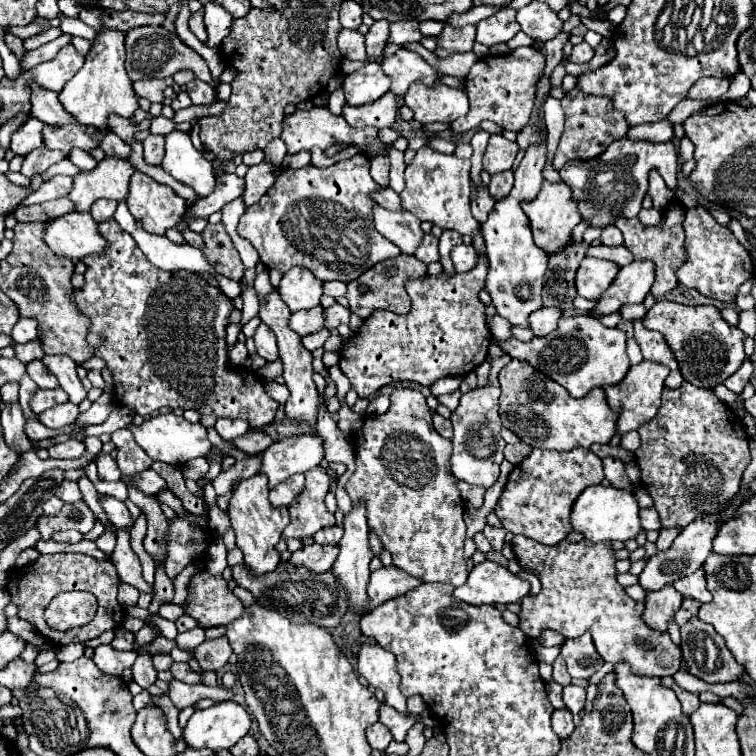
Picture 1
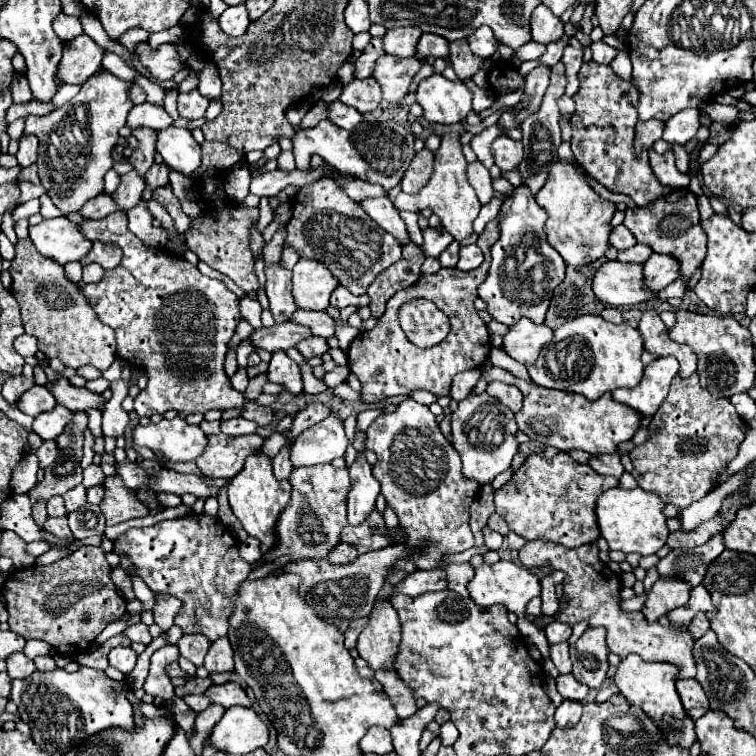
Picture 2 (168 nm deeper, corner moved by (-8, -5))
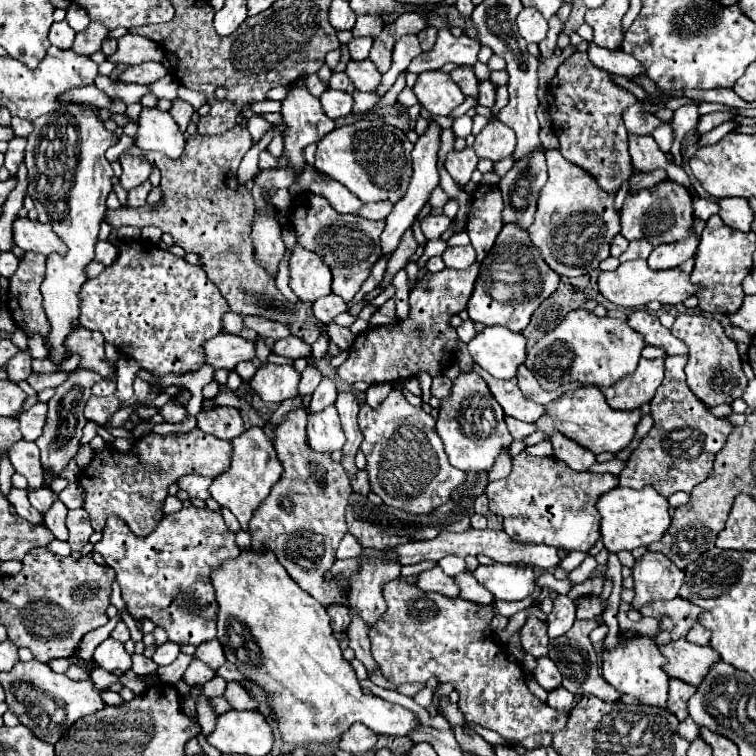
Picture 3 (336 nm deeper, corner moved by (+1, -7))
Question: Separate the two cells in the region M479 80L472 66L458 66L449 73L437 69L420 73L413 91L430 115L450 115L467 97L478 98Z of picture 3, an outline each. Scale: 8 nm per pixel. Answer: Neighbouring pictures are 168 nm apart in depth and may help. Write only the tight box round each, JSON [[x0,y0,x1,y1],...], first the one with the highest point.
[[450,66,479,98],[413,71,466,115]]

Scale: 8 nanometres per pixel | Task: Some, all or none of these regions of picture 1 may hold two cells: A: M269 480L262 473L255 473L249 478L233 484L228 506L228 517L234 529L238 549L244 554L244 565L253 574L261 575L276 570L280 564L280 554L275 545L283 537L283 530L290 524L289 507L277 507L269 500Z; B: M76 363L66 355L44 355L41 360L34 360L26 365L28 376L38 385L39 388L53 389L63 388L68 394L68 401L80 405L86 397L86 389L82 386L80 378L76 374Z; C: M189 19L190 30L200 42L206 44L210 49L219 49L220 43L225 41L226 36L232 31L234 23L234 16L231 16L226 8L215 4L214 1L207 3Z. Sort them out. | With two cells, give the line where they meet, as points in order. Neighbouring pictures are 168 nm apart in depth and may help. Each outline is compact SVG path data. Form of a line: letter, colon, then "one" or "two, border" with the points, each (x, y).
A: one
B: two, border (42, 361), (56, 377), (60, 386)
C: two, border (203, 6), (203, 24), (207, 32), (206, 43)

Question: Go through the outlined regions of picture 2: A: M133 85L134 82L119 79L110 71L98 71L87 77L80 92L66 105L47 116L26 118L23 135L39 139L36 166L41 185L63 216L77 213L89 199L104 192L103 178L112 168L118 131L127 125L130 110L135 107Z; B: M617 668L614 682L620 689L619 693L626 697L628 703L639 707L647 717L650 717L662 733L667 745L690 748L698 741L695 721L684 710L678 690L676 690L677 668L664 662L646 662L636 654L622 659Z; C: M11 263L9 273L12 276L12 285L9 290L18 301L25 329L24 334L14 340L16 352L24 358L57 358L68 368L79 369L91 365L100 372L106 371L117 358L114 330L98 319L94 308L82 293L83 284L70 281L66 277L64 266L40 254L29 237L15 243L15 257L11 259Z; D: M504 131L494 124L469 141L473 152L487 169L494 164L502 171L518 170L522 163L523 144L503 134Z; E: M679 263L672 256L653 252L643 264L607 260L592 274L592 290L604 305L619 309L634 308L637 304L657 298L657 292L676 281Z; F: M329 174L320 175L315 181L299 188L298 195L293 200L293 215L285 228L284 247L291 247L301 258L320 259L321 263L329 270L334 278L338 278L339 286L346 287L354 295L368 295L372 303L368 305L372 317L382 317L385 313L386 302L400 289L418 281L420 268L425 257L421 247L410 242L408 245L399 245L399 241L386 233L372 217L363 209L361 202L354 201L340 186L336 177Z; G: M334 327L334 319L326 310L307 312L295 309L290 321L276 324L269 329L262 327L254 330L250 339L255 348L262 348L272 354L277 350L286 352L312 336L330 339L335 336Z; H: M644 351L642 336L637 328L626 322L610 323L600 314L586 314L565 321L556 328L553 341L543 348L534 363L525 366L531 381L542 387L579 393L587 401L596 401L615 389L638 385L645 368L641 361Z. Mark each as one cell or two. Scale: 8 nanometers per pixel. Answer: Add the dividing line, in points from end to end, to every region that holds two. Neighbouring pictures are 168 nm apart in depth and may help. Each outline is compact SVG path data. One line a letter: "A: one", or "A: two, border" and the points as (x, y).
A: one
B: one
C: two, border (25, 332), (33, 336), (37, 341), (36, 345), (40, 356)
D: two, border (502, 134), (491, 143), (490, 152), (495, 163)
E: two, border (643, 264), (642, 284), (648, 291), (656, 294)
F: two, border (402, 246), (401, 257), (384, 268), (373, 279), (366, 289), (367, 292)
G: two, border (290, 321), (305, 324), (313, 335)
H: one

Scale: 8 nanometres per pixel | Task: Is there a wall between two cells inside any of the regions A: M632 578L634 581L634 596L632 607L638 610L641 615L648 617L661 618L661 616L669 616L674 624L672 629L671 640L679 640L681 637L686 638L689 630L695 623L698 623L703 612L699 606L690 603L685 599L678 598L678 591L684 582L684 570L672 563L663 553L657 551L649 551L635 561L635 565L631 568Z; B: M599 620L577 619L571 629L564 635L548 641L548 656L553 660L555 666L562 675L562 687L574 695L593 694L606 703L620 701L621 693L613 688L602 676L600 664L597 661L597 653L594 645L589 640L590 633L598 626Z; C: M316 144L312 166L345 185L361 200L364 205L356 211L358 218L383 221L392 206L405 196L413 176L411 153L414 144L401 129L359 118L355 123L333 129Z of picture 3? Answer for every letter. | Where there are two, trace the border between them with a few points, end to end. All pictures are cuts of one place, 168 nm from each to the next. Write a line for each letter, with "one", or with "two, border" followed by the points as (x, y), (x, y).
A: two, border (677, 597), (653, 600), (637, 609)
B: one
C: two, border (364, 204), (371, 201), (389, 201), (392, 205)

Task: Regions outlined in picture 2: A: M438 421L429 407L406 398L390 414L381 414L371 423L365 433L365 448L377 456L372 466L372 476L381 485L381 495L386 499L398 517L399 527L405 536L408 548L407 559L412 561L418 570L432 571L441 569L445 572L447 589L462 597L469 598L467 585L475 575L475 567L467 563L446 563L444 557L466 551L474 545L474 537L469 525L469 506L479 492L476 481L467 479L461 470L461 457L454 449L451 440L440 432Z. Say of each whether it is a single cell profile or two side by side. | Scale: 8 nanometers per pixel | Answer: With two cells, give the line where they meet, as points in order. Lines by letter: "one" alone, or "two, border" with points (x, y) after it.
A: one

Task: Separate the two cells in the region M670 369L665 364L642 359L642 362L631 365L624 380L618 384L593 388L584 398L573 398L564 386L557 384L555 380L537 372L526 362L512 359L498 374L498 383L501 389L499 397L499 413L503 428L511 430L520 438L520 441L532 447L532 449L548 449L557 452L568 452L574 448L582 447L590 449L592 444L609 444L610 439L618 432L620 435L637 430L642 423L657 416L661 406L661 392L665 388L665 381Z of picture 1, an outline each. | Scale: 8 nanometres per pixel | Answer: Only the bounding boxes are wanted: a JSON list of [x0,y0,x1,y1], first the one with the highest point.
[[498,359,617,452],[603,359,670,435]]

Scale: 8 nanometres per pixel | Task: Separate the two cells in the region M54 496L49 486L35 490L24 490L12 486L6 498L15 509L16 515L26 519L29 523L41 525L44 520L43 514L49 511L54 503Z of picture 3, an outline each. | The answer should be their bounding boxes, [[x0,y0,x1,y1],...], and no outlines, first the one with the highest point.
[[6,486,44,524],[27,486,54,513]]

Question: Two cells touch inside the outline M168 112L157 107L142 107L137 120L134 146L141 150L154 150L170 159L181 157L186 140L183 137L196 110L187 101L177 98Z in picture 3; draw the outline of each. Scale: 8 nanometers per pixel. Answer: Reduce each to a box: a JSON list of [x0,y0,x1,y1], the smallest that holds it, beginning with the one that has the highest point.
[[168,98,196,133],[134,107,186,159]]

